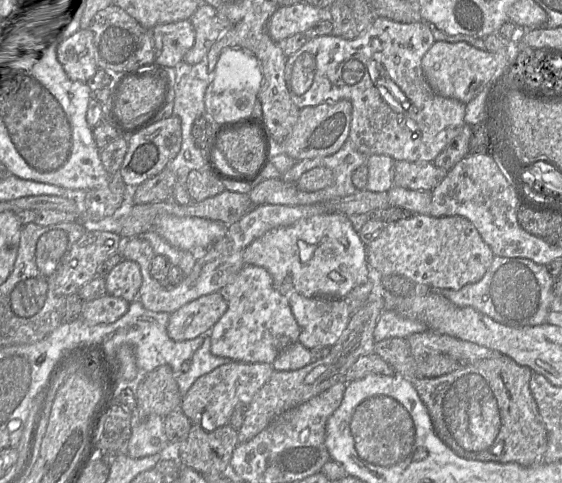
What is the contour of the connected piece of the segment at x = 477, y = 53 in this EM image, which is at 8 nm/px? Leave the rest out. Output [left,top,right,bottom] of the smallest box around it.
[422,25,529,104]

